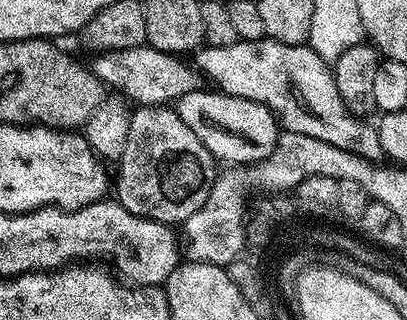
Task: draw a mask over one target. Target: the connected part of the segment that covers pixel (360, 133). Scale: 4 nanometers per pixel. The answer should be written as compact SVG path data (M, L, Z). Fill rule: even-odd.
M268 37L255 41L238 39L236 43L222 47L202 46L196 52L195 58L205 66L206 73L217 82L214 84L226 95L247 97L247 101L262 103L277 116L278 124L285 131L303 133L307 137L327 141L329 145L353 151L357 155L366 157L381 155L376 126L364 118L349 114L349 110L339 97L332 66L325 63L323 57L319 57L319 53L315 53L308 45L283 45Z

